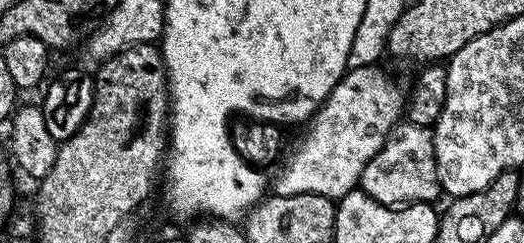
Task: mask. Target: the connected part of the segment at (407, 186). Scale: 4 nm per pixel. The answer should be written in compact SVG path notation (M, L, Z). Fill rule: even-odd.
M408 120L394 126L383 148L379 148L367 168L363 168L359 186L367 196L384 206L403 206L407 202L436 203L443 191L437 178L432 129Z

